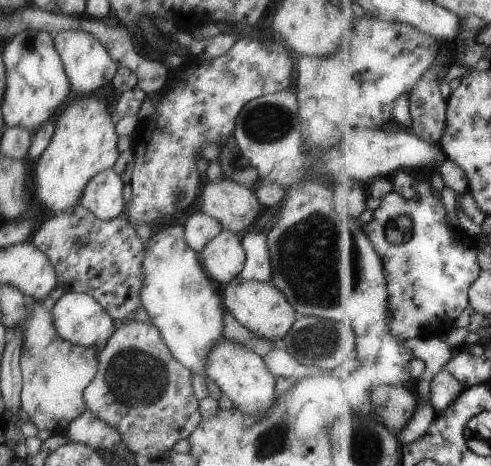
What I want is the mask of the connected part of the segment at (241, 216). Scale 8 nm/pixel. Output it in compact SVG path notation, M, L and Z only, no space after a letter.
M226 177L201 188L202 212L216 219L224 230L244 235L254 228L262 205L252 188Z

